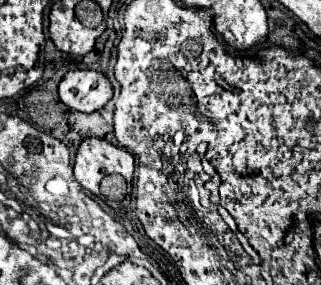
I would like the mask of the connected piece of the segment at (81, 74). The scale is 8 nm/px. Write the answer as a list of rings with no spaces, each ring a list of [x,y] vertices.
[[[70,70],[60,86],[60,100],[78,112],[96,112],[112,98],[110,80],[96,70]]]

